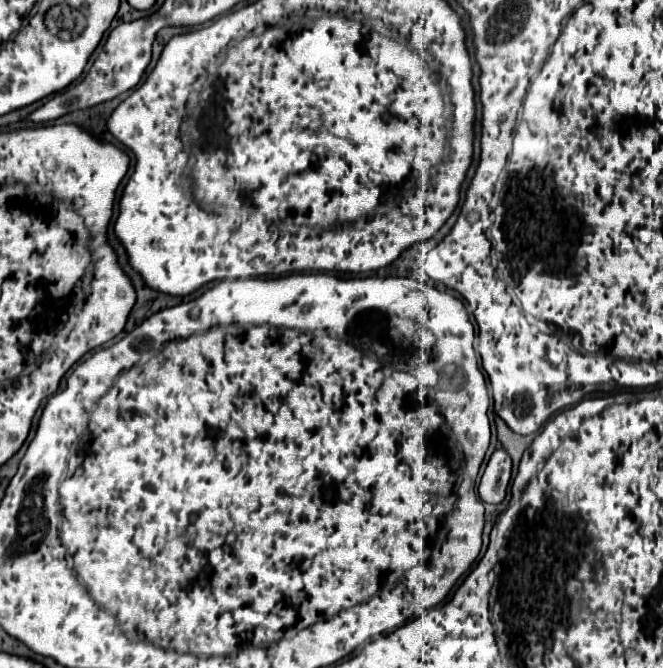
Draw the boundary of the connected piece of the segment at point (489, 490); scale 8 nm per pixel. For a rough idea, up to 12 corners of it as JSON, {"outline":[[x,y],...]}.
{"outline":[[494,451],[478,485],[484,503],[502,503],[512,475]]}

